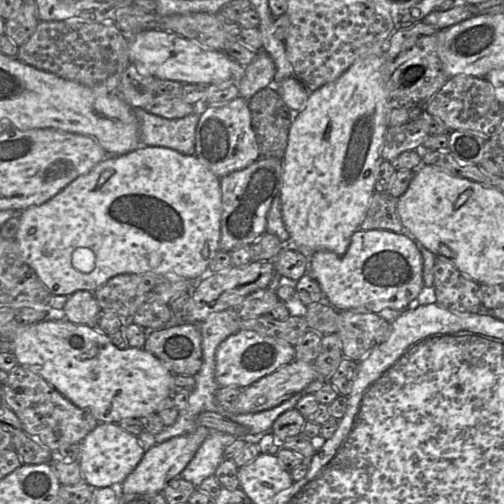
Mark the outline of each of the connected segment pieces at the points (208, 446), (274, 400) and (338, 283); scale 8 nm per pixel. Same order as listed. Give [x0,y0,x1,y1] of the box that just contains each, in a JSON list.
[[179,432,237,488],[226,359,317,414],[307,229,424,313]]

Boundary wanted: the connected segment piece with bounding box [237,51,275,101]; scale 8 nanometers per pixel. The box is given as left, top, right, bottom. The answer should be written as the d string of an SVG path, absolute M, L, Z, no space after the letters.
M257 52L255 59L245 68L243 78L238 81L239 95L247 101L259 90L273 84L275 64L271 57L263 52Z

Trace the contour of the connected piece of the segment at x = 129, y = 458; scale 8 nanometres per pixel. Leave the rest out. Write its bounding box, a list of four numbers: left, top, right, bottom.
[79,422,145,488]

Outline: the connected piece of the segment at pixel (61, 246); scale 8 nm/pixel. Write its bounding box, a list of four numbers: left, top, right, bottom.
[15,146,222,296]

